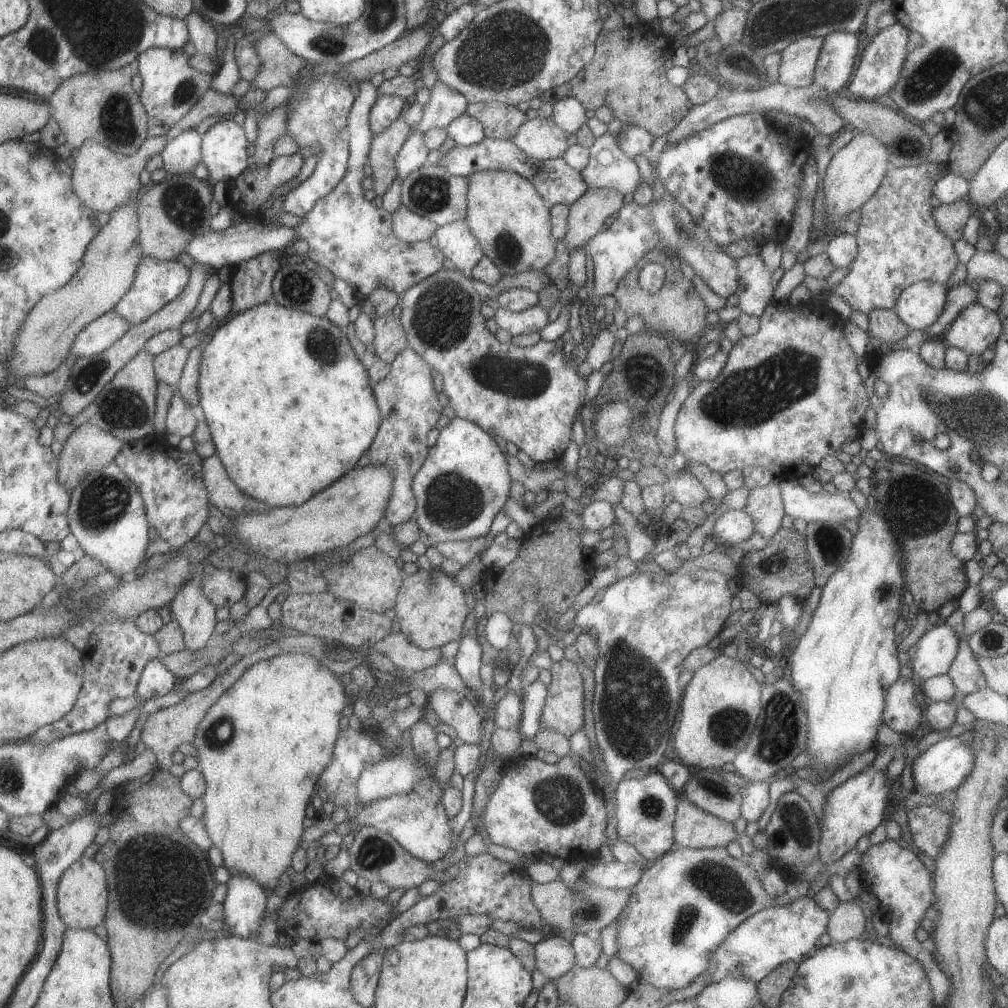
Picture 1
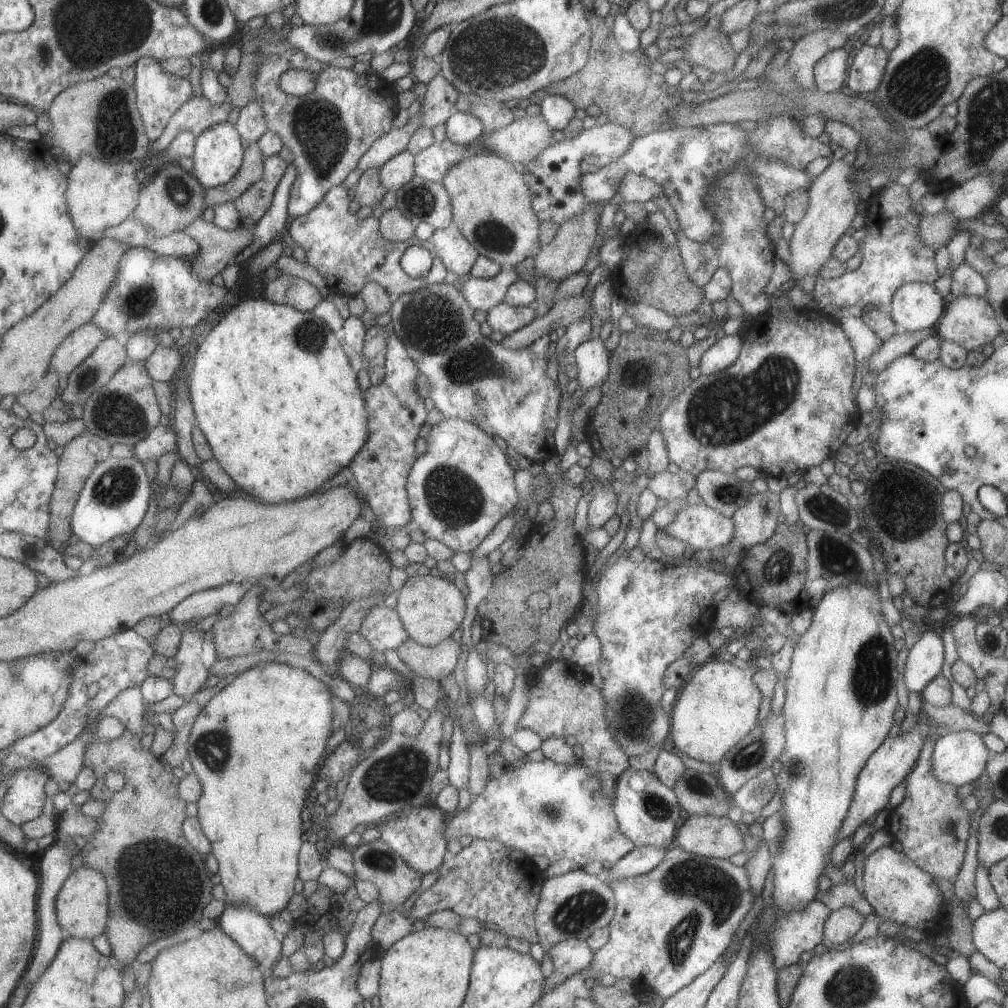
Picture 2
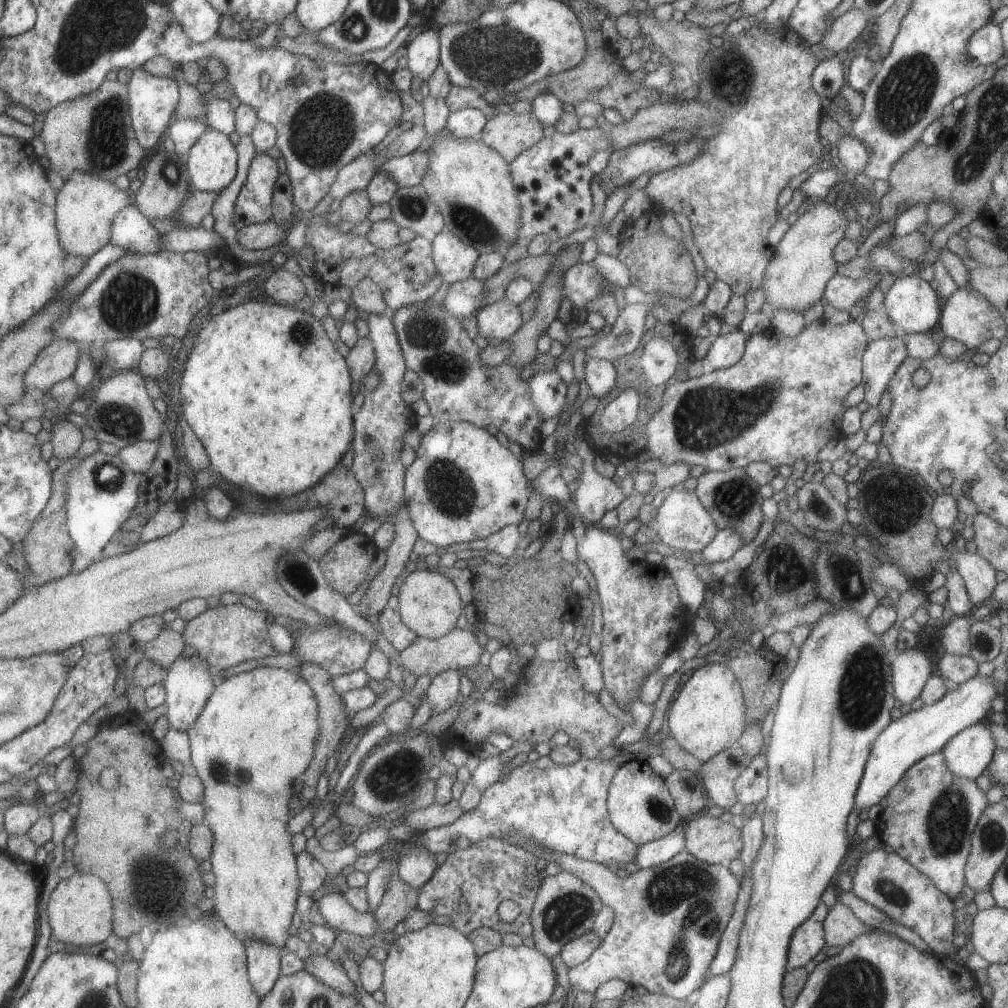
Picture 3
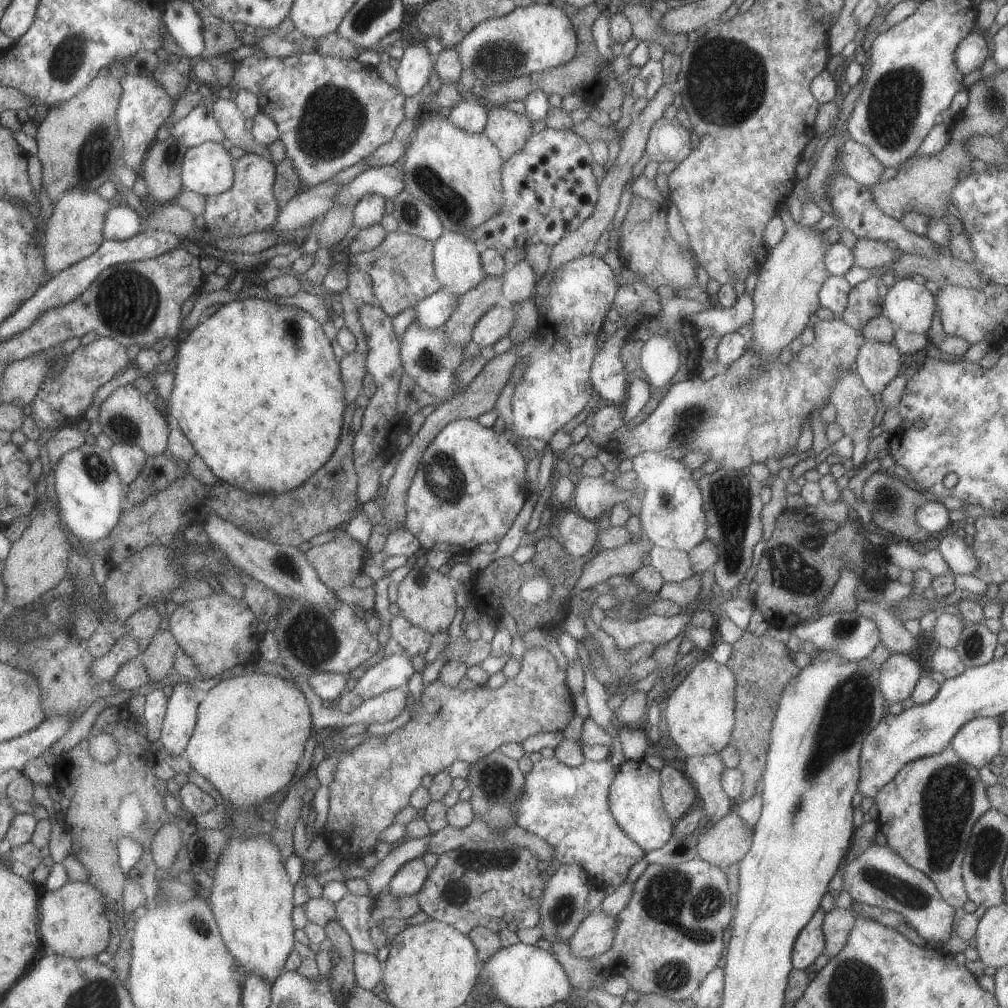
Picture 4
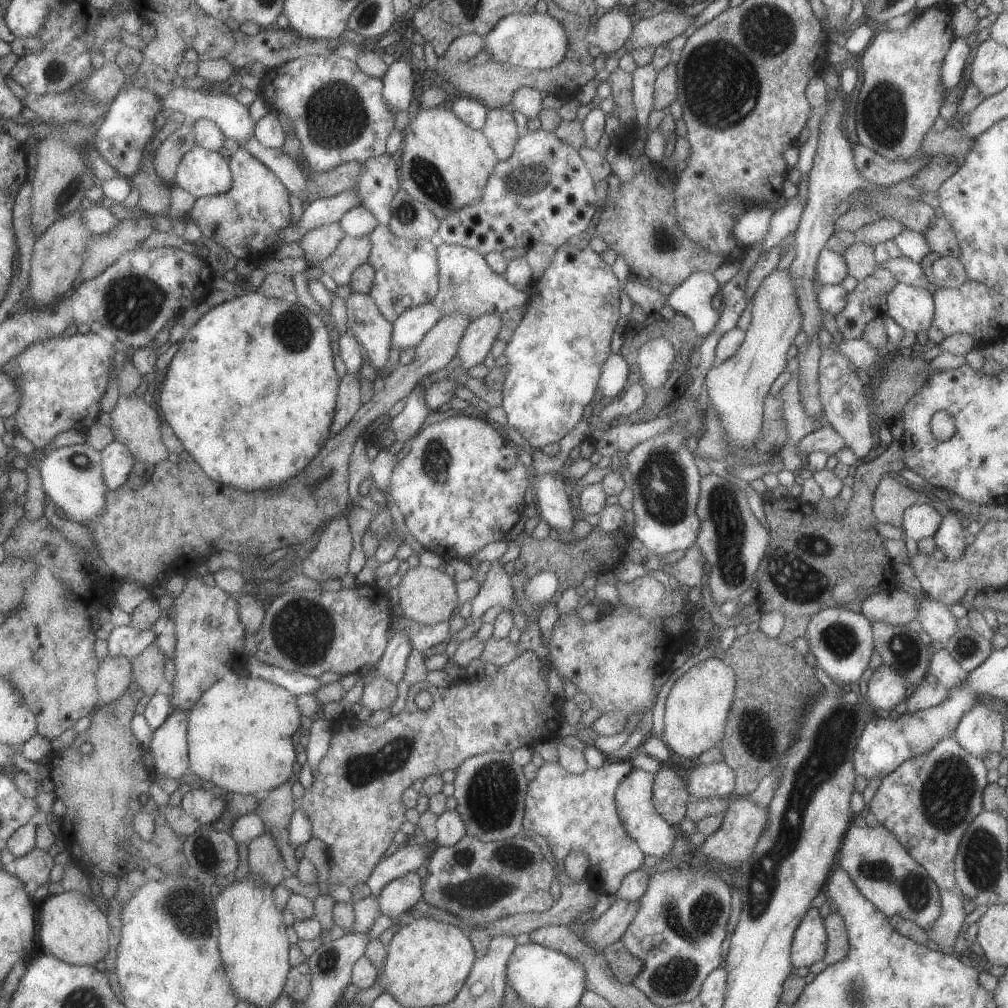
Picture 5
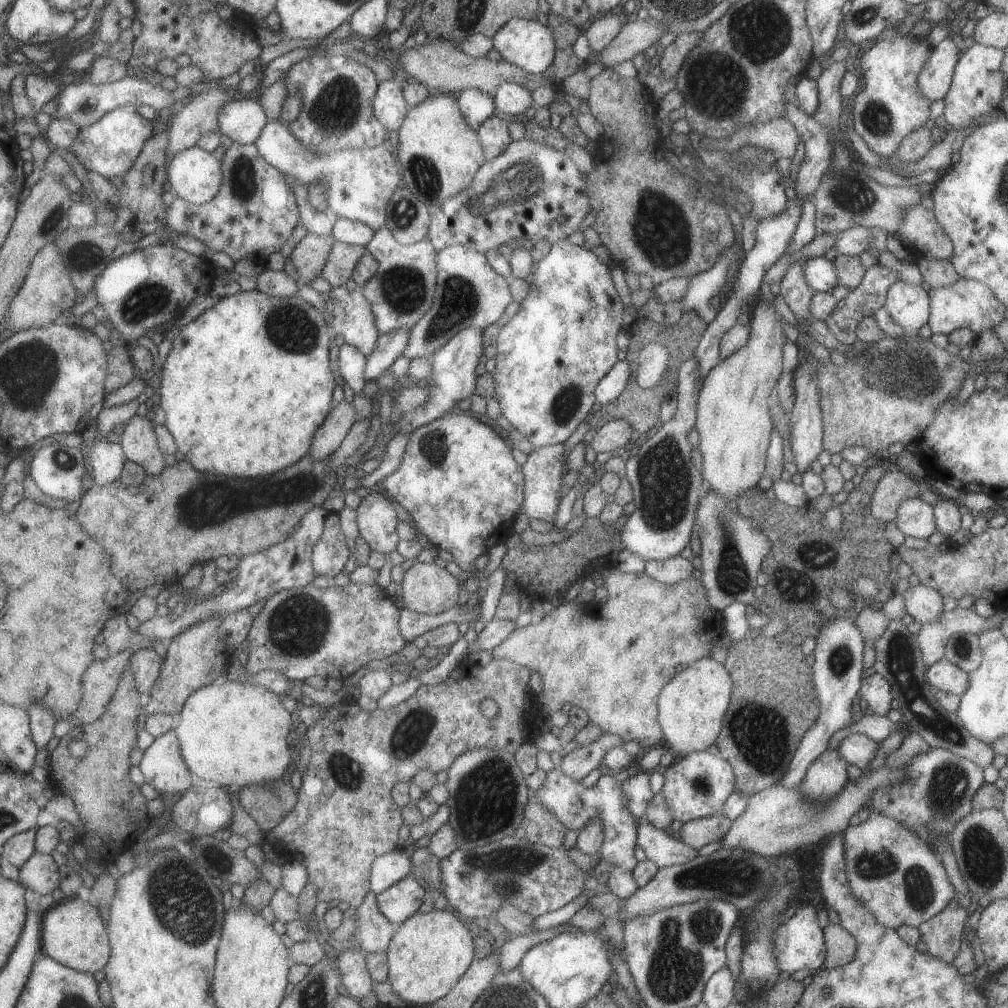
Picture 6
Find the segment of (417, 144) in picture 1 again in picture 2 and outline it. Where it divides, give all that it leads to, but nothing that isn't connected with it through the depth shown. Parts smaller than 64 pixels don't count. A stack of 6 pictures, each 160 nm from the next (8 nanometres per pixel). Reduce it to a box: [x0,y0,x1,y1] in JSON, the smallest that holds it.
[379,149,414,192]

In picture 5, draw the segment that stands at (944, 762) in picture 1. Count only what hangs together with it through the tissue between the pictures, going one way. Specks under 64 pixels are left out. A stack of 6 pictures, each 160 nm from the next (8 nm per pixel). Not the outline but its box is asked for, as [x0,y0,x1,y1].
[953,701,1007,758]

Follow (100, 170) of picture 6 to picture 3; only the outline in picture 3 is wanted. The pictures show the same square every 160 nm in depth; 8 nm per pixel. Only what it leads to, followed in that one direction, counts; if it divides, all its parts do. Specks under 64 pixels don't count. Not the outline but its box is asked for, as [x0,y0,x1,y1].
[128,67,178,147]

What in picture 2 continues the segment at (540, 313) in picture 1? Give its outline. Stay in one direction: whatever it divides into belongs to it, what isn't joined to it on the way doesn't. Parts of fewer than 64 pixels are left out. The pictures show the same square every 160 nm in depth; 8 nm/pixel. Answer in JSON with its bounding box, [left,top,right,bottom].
[486,301,535,335]

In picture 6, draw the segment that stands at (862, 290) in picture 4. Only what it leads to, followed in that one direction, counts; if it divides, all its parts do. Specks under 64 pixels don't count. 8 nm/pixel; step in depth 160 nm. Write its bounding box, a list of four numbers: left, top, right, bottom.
[823,264,899,345]

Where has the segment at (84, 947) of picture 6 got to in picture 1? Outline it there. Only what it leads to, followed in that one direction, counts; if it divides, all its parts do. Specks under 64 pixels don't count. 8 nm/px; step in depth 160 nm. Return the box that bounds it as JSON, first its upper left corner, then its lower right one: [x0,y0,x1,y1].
[56,855,107,929]

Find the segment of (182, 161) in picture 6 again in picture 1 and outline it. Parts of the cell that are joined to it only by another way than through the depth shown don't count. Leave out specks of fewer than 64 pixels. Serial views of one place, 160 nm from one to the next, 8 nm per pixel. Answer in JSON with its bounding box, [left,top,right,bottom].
[201,118,249,184]

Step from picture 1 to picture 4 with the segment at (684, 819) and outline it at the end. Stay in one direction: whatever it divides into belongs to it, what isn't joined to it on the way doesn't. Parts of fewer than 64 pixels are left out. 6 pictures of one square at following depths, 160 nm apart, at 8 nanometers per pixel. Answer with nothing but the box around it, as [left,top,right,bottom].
[695,809,752,868]

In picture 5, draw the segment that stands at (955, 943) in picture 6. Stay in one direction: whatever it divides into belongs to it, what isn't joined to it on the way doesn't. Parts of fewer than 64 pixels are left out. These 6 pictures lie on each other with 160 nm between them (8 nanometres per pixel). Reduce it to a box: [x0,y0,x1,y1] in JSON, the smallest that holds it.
[865,738,987,954]

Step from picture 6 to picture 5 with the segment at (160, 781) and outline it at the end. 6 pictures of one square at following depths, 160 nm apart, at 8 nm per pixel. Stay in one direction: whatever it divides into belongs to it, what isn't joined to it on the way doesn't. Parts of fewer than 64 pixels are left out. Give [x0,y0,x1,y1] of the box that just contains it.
[147,709,189,780]

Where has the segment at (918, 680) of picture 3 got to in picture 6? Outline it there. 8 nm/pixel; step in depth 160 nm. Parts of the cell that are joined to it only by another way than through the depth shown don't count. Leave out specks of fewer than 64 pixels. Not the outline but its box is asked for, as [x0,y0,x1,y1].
[858,671,893,715]

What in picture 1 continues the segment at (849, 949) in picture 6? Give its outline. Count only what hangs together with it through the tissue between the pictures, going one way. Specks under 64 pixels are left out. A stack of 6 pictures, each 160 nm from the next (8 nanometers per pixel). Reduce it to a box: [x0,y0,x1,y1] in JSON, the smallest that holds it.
[826,902,865,943]

